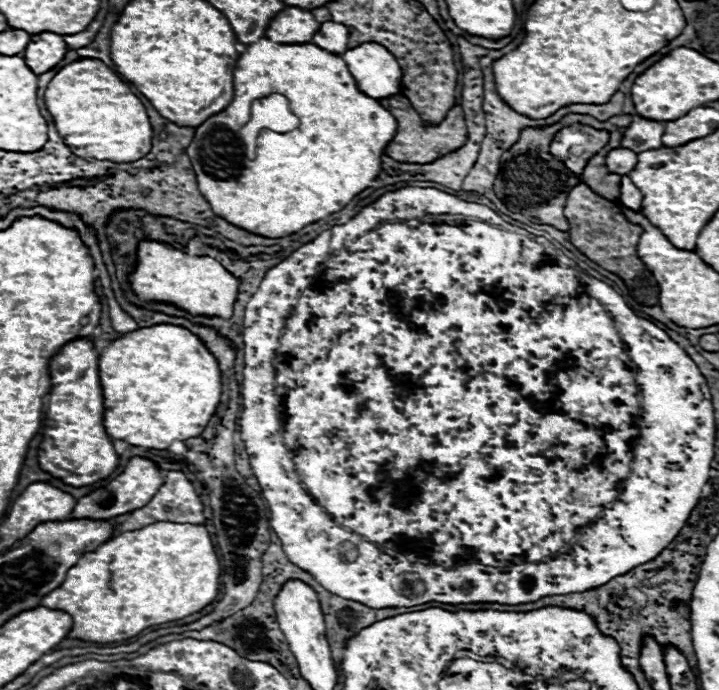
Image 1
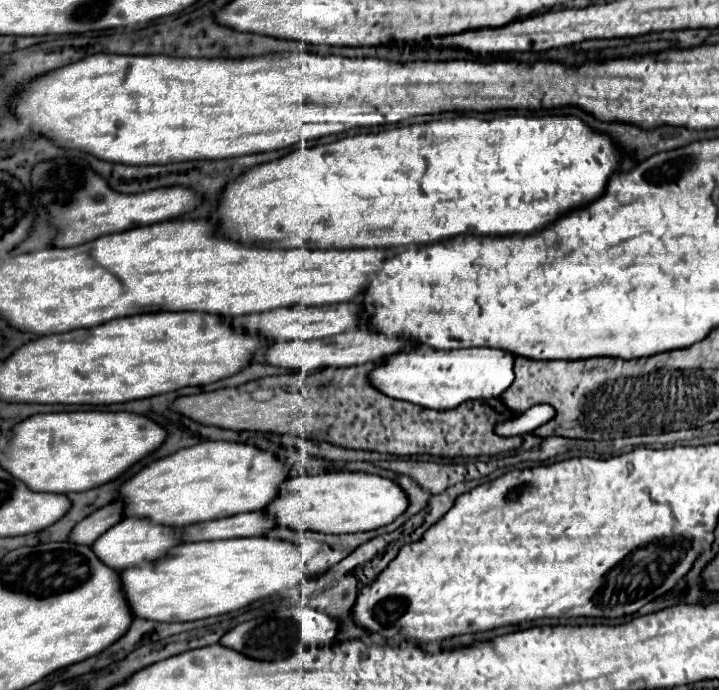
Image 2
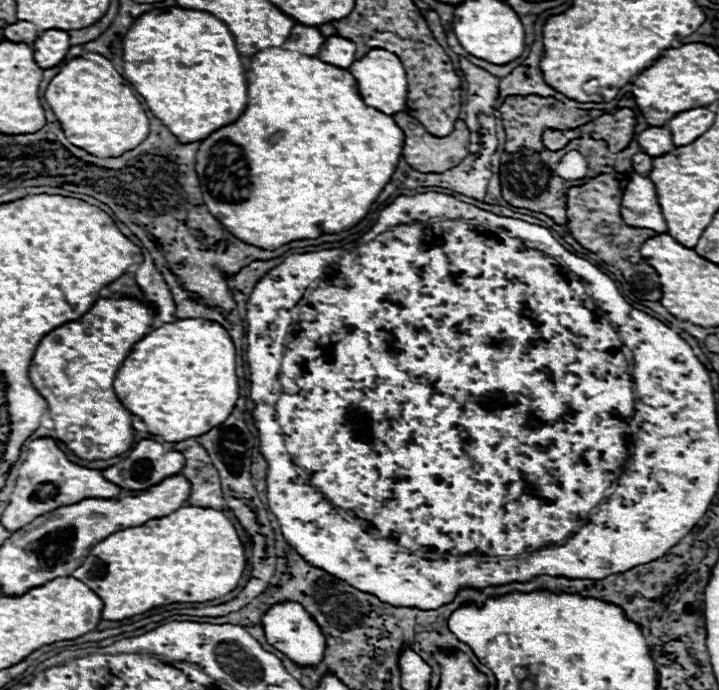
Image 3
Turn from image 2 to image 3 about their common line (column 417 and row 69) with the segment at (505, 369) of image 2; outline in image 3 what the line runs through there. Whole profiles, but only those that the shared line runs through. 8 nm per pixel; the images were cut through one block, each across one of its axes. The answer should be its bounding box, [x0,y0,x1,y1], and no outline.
[348,50,408,116]

